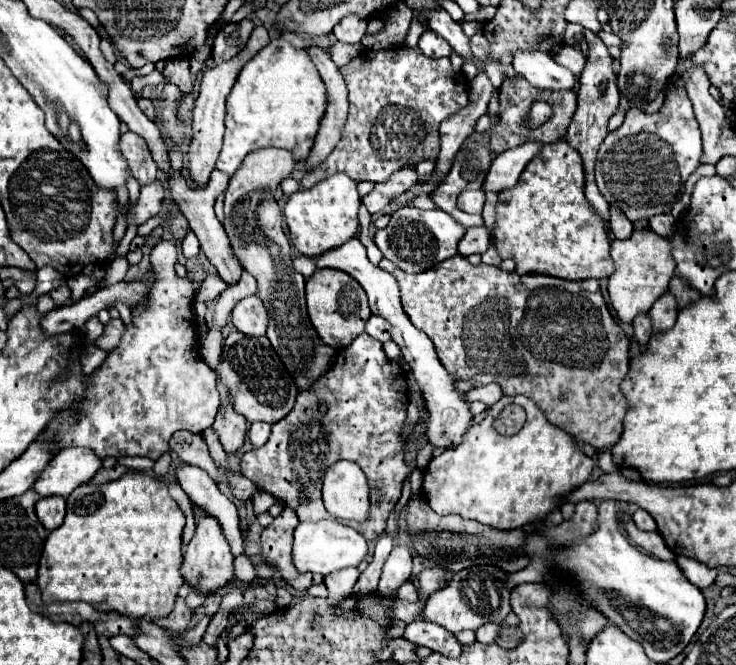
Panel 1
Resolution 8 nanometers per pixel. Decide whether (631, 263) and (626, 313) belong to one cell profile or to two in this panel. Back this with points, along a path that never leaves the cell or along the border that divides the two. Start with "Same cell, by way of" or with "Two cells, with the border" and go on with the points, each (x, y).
Same cell, by way of (624, 269), (619, 291)

